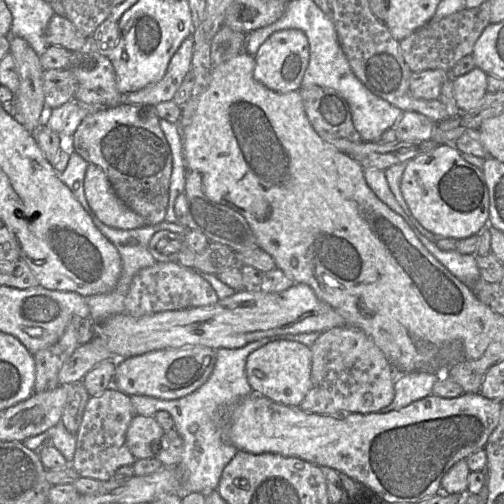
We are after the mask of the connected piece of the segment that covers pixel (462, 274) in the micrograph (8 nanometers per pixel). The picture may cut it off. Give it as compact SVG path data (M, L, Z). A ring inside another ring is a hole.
M419 230L413 233L427 250L458 280L470 287L480 279L480 271L476 264L475 254L443 251L437 246L436 241L428 239Z

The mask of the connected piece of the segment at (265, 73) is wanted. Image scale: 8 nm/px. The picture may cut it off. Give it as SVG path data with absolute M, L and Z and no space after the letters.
M283 29L274 32L259 47L255 57L253 77L270 90L287 93L299 91L309 63L309 42L301 30Z

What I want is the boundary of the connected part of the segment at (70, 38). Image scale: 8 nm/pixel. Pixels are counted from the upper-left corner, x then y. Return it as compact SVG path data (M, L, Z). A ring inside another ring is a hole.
M54 14L45 30L45 40L48 45L61 46L71 52L82 49L88 42L76 27L66 17Z

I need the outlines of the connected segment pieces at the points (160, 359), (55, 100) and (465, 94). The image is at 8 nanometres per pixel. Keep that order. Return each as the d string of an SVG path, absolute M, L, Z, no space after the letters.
M190 346L151 351L117 361L112 387L129 396L175 400L194 392L207 381L216 363L216 350Z
M50 69L43 72L43 90L45 106L52 110L76 100L78 82L69 69Z
M480 68L453 78L454 97L460 112L474 109L487 94L487 74Z

